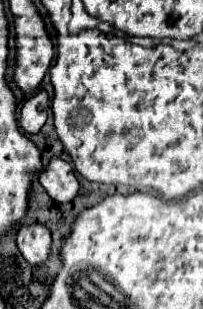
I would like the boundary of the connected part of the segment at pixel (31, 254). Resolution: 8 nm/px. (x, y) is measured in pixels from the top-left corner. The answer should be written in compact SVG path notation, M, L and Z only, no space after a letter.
M41 224L23 226L17 234L17 246L33 268L41 268L51 254L51 232Z

